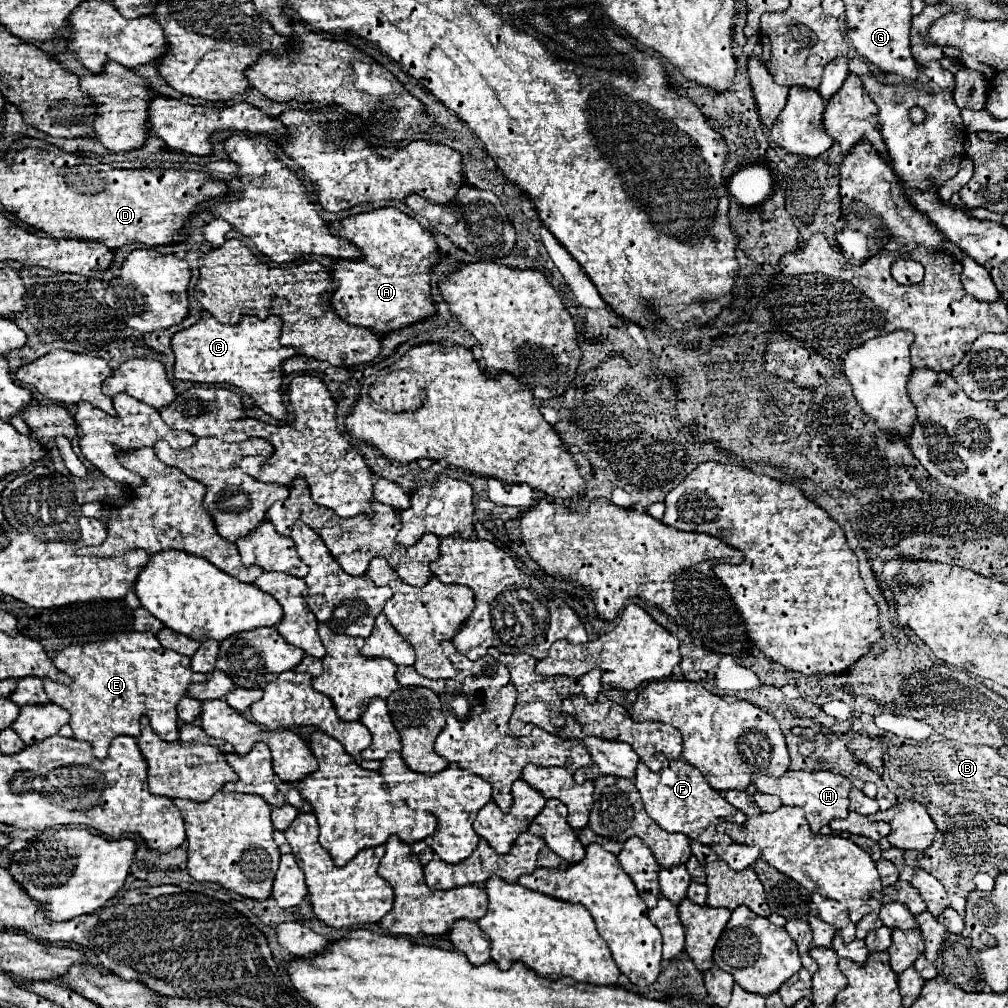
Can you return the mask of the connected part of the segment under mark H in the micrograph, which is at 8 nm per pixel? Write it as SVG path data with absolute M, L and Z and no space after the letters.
M789 770L787 774L775 778L775 776L757 776L753 780L753 784L757 786L759 792L763 794L775 794L783 800L785 806L799 806L805 810L805 816L807 816L807 822L809 822L809 828L811 832L819 832L821 826L829 824L833 818L847 818L849 814L849 790L851 790L851 784L845 776L841 774L833 774L833 772L827 772L827 770L819 770L819 772L795 772L795 770Z

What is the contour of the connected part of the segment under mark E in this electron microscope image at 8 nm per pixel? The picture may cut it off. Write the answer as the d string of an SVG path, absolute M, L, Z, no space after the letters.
M123 632L117 634L115 638L103 640L103 642L93 642L93 644L83 644L83 646L69 646L61 650L55 658L53 664L69 674L73 678L73 684L61 686L55 684L53 680L43 680L45 692L49 700L61 708L67 708L71 714L71 728L77 740L85 740L91 744L93 754L103 760L107 758L109 744L115 736L133 736L137 738L139 732L139 720L141 716L147 716L151 720L153 730L157 732L159 738L167 742L177 742L179 740L179 718L177 718L177 702L187 694L189 684L193 682L205 682L207 674L197 674L191 670L189 664L191 658L179 656L177 652L167 652L151 632Z

